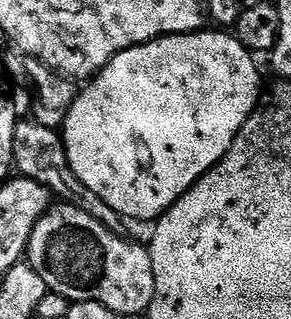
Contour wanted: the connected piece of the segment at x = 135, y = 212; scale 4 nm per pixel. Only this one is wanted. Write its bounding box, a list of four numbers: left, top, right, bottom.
[63,30,263,222]

